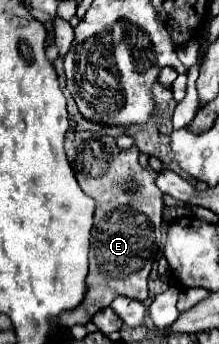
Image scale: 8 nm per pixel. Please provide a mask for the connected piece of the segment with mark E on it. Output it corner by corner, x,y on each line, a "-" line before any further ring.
70,118
70,138
66,140
66,156
68,162
72,164
72,170
76,174
76,180
84,194
96,200
96,210
94,210
94,228
92,228
92,246
90,246
90,272
86,278
86,296
84,300
72,308
60,314
54,322
62,328
72,328
76,324
88,324
96,312
106,308
116,296
128,296
134,300
144,302
148,298
148,274
152,270
152,262
158,254
158,240
162,238
162,192
154,184
156,172
146,170
138,164
138,148
130,150
118,150
116,140
108,134
106,128
92,124
86,130
80,130
72,118

